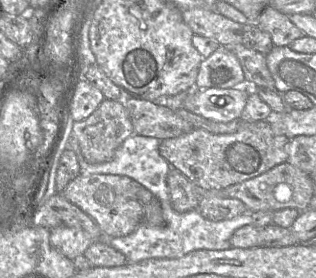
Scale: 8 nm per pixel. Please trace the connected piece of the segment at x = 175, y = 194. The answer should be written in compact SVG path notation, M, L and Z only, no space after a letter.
M171 167L167 176L170 201L177 213L186 213L197 209L201 199L201 190L185 175Z

